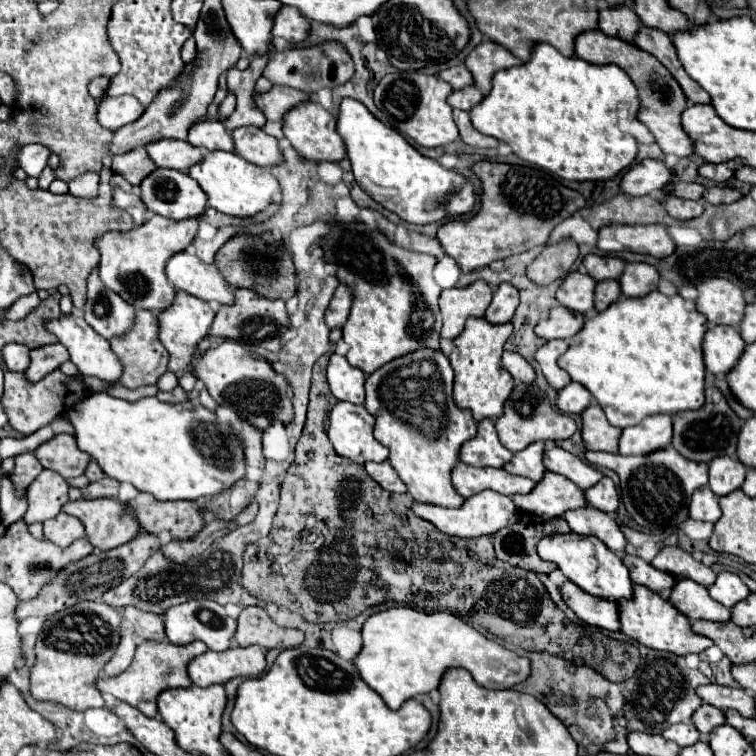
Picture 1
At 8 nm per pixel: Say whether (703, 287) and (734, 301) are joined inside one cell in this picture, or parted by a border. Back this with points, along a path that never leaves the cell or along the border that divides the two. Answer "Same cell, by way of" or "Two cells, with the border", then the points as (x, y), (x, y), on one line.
Same cell, by way of (719, 299)

